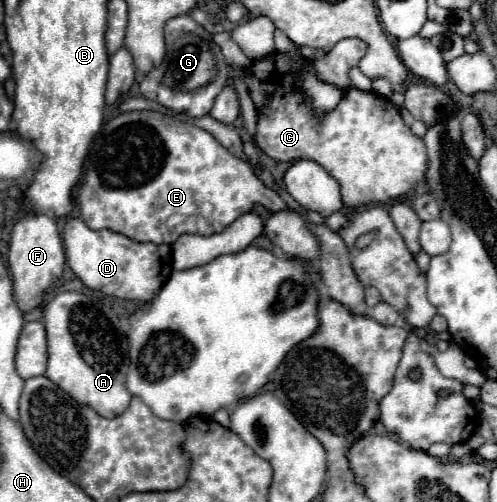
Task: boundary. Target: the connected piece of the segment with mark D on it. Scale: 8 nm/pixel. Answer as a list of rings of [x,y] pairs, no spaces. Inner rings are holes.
[[[80,217],[66,221],[62,237],[68,266],[86,287],[94,291],[102,291],[118,299],[146,303],[158,295],[171,274],[172,257],[169,245],[136,243],[126,235],[108,229],[94,231]]]

